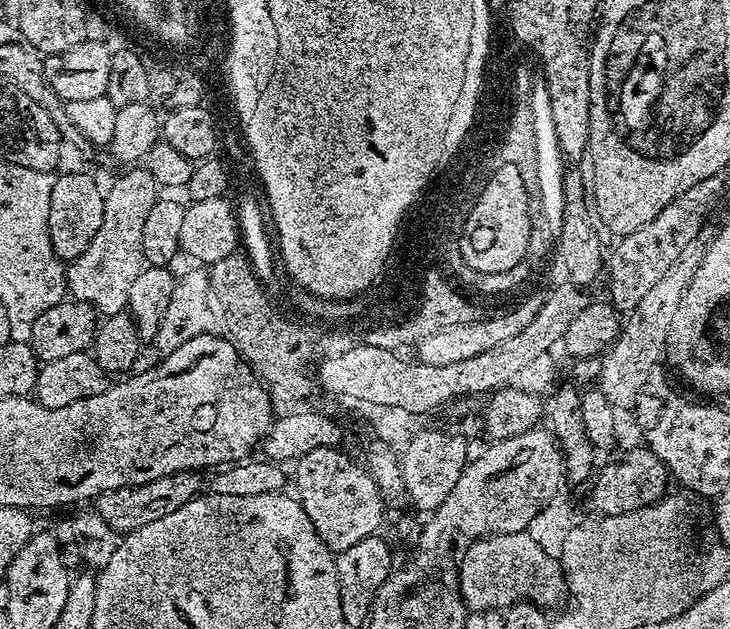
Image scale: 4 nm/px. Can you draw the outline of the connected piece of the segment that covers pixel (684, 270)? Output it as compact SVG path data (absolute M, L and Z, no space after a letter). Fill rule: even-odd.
M691 258L679 260L671 270L654 286L654 290L642 297L642 302L634 311L627 313L620 330L620 339L604 353L600 361L600 378L598 387L602 394L617 410L631 409L642 394L646 382L657 371L656 363L662 360L668 347L670 326L674 322L674 314L678 314L678 306L682 302L682 294L696 272L697 261Z

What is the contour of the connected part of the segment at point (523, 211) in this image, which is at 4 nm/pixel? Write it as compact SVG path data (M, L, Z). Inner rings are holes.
M501 164L493 168L484 181L480 208L472 212L472 224L468 224L468 236L472 236L472 240L468 240L464 253L475 268L485 273L508 271L525 263L532 219L528 184L520 171L522 168L519 164Z

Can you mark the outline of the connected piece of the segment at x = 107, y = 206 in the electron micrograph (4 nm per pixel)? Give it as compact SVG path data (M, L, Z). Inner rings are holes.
M132 166L112 185L107 185L104 193L102 226L90 241L90 246L78 254L66 268L66 288L71 299L86 302L97 313L105 317L125 311L130 298L130 286L134 278L145 268L142 250L142 229L146 218L158 199L158 183L147 166Z

